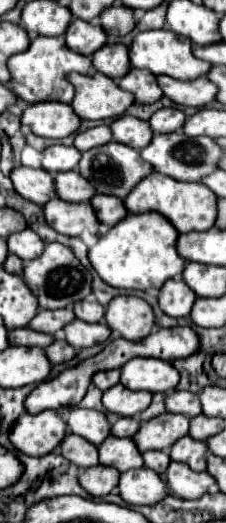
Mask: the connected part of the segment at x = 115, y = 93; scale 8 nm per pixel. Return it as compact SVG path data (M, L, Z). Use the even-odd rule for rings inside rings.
M95 72L93 76L89 74L69 74L67 80L75 86L75 98L71 102L75 114L81 120L105 120L105 118L113 118L123 114L131 104L133 104L133 94L125 92L121 88L115 86L115 82L111 78L107 78L105 74Z

